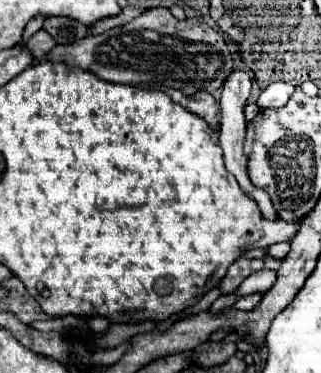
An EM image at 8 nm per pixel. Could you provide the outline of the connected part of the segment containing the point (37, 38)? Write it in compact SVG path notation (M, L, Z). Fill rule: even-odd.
M40 29L38 33L34 33L28 41L26 41L26 47L28 47L28 51L32 51L32 55L36 57L36 59L40 59L40 57L44 57L52 47L54 47L56 43L52 41L52 37L50 37L50 33L46 33L44 29Z

